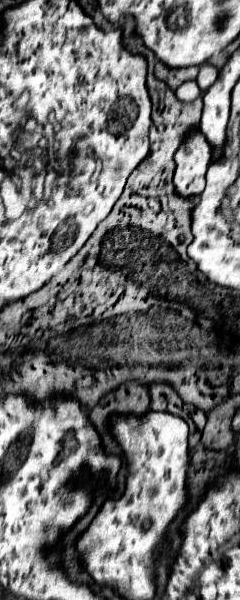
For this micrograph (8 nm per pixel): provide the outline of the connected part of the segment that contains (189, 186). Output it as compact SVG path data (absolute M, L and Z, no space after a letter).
M198 128L190 130L190 138L174 154L176 174L174 186L180 196L200 194L204 190L204 174L210 164L210 144Z

